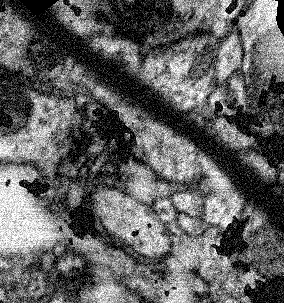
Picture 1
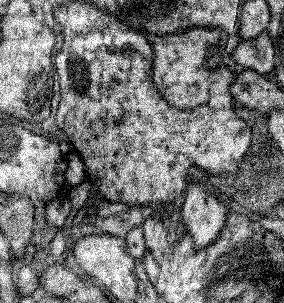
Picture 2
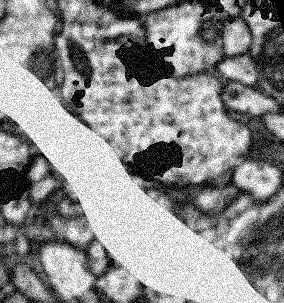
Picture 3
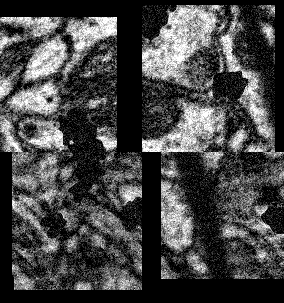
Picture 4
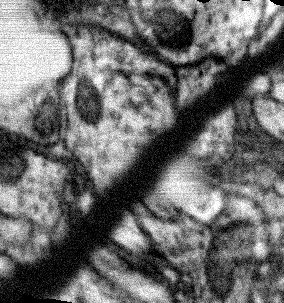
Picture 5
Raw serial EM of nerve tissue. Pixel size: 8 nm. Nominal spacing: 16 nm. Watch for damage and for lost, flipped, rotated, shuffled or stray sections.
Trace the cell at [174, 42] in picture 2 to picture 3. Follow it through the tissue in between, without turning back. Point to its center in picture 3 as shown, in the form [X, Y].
[187, 39]

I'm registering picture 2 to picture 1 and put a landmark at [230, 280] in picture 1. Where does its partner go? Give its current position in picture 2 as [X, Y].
[200, 300]

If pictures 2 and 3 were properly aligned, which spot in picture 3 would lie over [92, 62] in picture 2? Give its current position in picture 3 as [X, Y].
[90, 50]

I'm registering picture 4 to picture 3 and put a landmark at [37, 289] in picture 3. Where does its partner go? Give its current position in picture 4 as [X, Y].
[115, 225]

